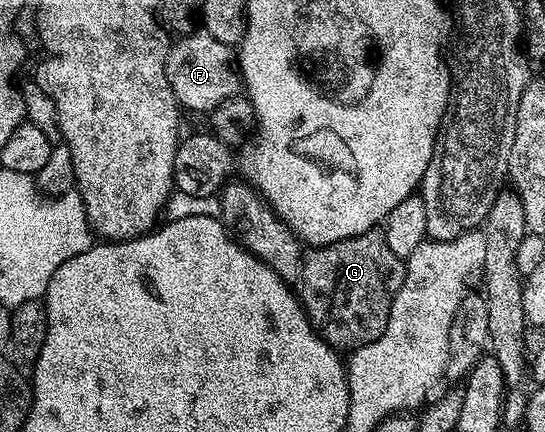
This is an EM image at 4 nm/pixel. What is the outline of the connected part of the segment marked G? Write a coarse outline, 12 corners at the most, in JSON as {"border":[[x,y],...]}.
{"border":[[368,230],[303,255],[298,297],[337,352],[386,332],[405,263]]}

